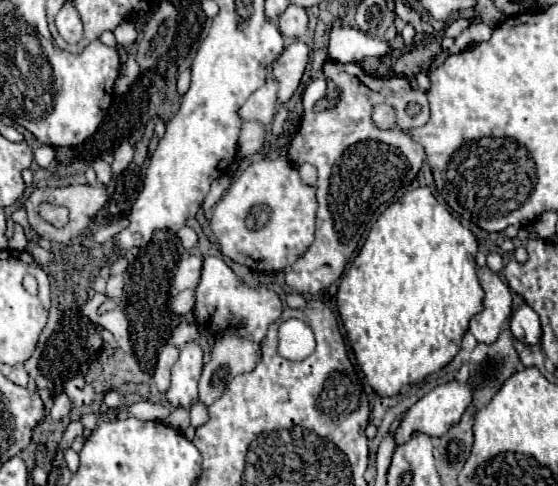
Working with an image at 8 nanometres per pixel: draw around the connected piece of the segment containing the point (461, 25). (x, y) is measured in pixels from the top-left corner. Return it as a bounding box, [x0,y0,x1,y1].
[442,19,470,37]

